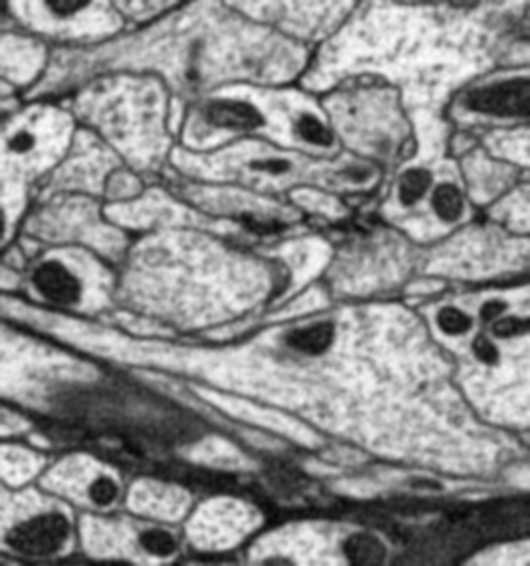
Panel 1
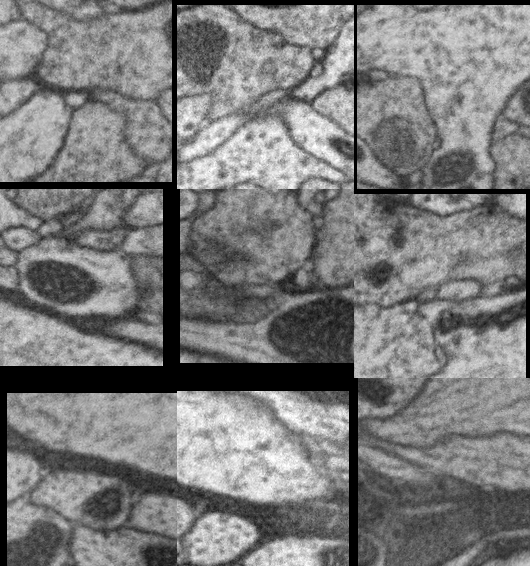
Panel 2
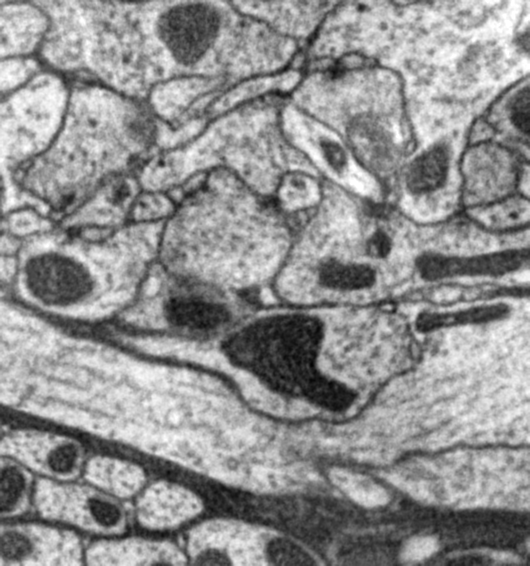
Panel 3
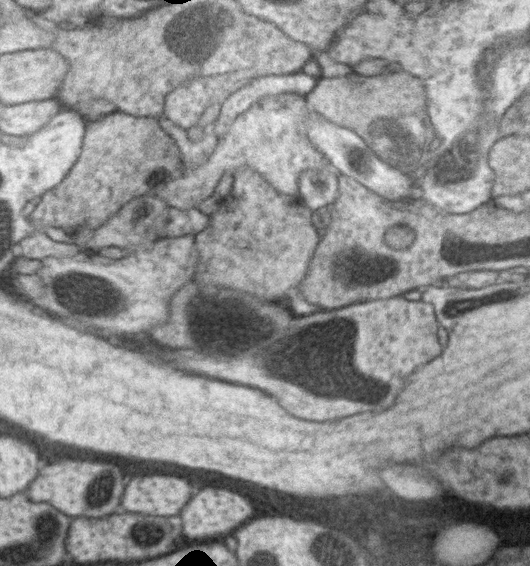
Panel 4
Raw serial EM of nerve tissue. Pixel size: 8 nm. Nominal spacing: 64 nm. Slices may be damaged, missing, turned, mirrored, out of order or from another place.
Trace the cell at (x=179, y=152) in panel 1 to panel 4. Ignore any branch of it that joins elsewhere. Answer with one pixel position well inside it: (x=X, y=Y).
(x=271, y=140)

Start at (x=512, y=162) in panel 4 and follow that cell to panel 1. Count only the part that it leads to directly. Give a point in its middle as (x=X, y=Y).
(x=486, y=180)

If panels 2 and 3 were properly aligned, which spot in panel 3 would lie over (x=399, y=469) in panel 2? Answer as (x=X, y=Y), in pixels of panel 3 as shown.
(x=350, y=485)

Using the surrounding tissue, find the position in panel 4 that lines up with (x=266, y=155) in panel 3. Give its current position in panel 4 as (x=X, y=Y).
(x=286, y=156)

